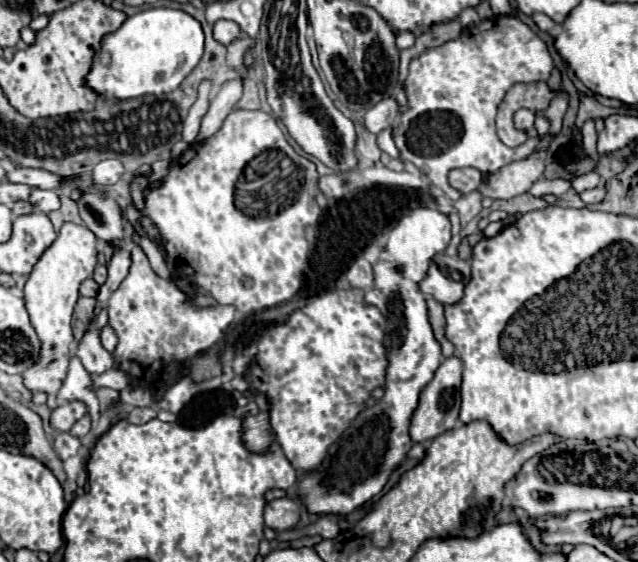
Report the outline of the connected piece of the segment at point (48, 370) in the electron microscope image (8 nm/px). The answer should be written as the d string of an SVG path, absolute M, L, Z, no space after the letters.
M63 224L57 240L43 252L39 262L33 266L29 280L25 282L23 294L25 294L25 306L27 314L31 318L31 326L35 328L39 342L41 342L41 352L39 360L31 370L25 370L23 384L31 392L45 392L47 394L47 406L53 410L59 386L63 386L63 378L67 376L67 366L71 358L71 342L73 342L73 332L71 332L71 314L73 306L79 298L79 284L85 278L93 276L93 270L97 266L97 238L87 226L77 226L77 224Z

